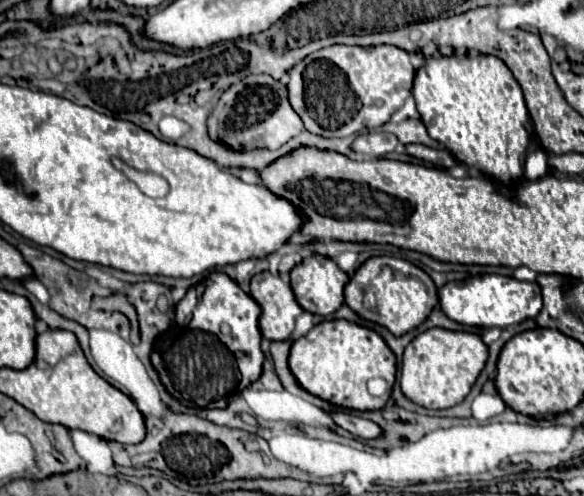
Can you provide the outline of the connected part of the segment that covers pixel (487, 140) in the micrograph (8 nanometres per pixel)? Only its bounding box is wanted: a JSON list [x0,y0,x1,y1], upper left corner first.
[413,55,537,187]

